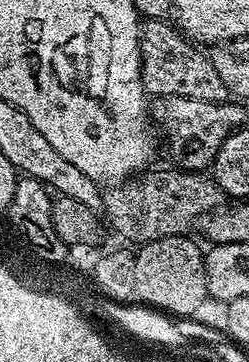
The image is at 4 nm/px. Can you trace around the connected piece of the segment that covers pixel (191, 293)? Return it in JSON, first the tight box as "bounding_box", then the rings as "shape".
{"bounding_box":[133,236,208,318],"shape":[[[190,236],[166,237],[151,241],[147,245],[138,246],[133,263],[133,287],[135,297],[145,306],[153,309],[160,309],[173,317],[190,318],[198,314],[198,309],[202,307],[203,300],[208,300],[207,280],[205,279],[205,263],[203,262],[205,253],[195,241],[190,241]]]}

